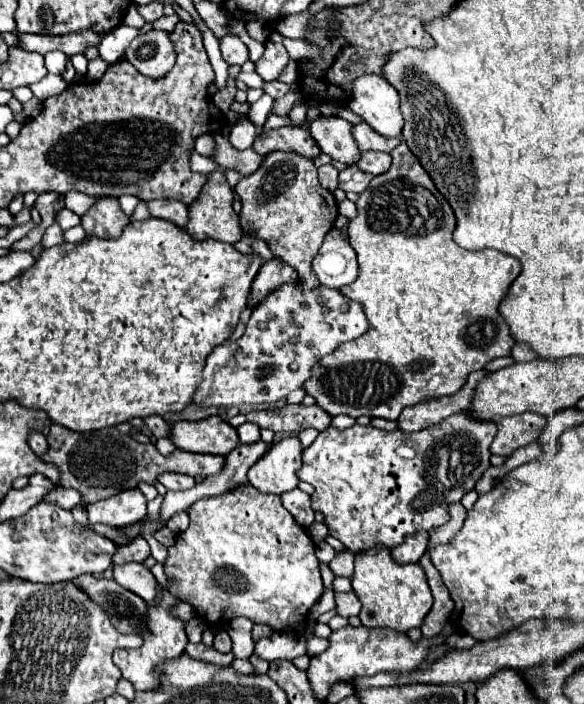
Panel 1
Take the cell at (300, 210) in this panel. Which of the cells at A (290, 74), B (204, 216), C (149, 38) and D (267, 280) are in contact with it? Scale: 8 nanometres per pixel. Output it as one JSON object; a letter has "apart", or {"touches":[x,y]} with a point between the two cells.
{"A":"apart","B":{"touches":[240,224]},"C":"apart","D":{"touches":[288,264]}}

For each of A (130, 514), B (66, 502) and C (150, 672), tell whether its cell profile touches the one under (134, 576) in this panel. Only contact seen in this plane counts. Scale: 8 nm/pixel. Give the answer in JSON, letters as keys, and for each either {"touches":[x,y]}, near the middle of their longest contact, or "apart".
{"A":"apart","B":"apart","C":{"touches":[153,576]}}

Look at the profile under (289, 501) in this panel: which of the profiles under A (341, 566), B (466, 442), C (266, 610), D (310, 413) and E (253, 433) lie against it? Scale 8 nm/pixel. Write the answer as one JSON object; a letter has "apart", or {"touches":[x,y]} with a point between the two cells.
{"A":"apart","B":{"touches":[311,504]},"C":{"touches":[291,513]},"D":"apart","E":"apart"}

